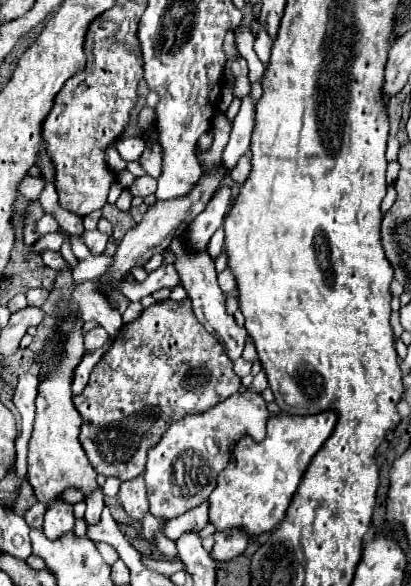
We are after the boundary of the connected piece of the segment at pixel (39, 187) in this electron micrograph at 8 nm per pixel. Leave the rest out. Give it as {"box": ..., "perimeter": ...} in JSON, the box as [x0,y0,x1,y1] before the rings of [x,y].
{"box":[19,177,43,199],"perimeter":[[[27,177],[19,183],[19,193],[27,199],[39,199],[39,193],[43,191],[43,179],[41,177]]]}

